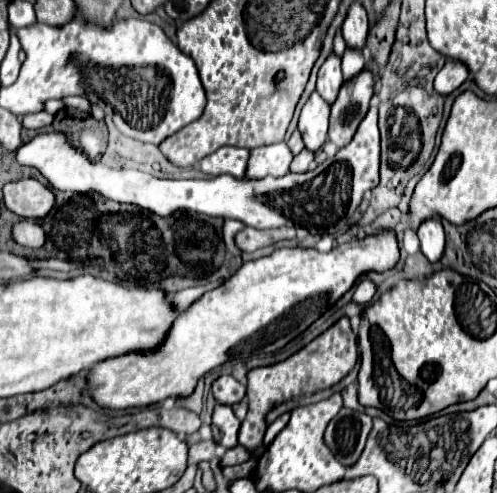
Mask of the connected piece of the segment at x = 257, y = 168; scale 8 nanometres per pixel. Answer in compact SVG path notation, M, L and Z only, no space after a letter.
M273 143L269 147L257 147L249 153L249 165L245 171L245 177L261 179L261 177L281 177L289 173L289 165L293 161L293 155L287 147L287 143Z

